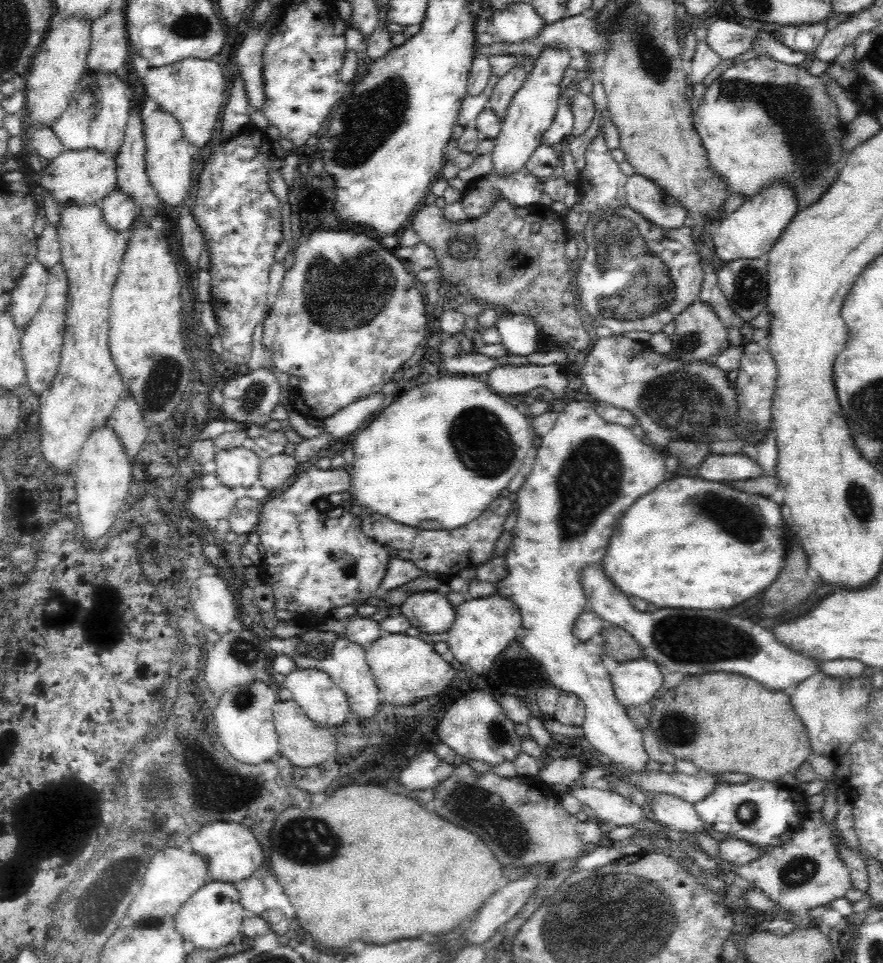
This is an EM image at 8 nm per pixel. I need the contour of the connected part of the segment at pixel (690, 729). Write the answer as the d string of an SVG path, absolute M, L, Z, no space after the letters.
M716 672L706 676L686 676L678 684L678 690L668 690L656 698L651 710L649 729L659 747L680 760L690 760L704 774L720 777L723 773L740 772L750 774L750 778L756 780L774 782L784 774L798 770L812 754L806 725L792 709L790 697L783 691L768 690L741 674Z

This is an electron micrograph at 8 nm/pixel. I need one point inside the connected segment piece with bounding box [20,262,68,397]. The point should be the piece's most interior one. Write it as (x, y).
(41, 342)

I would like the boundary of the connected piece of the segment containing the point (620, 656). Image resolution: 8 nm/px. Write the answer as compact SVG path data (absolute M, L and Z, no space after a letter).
M604 621L601 636L604 654L618 664L641 658L640 645L636 644L634 638L628 632L624 632L622 628Z

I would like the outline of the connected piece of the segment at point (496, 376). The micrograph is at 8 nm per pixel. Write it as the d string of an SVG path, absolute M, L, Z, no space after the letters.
M528 362L524 366L506 365L494 368L482 377L496 394L505 398L514 398L530 394L530 390L543 386L554 393L555 398L564 400L566 392L566 368L558 364L538 366Z

